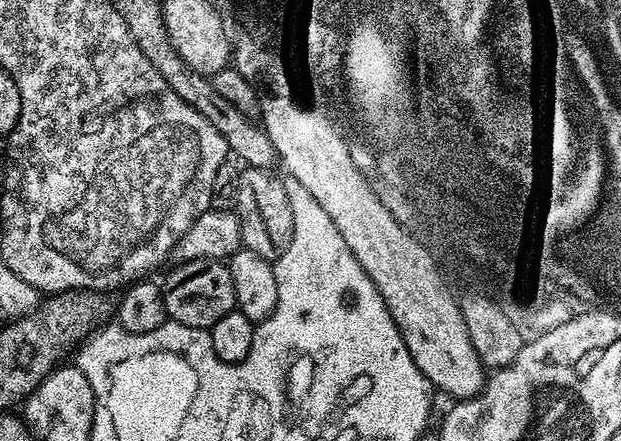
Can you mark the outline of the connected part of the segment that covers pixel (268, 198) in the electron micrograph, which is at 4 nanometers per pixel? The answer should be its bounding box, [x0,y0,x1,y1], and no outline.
[237,168,295,260]

